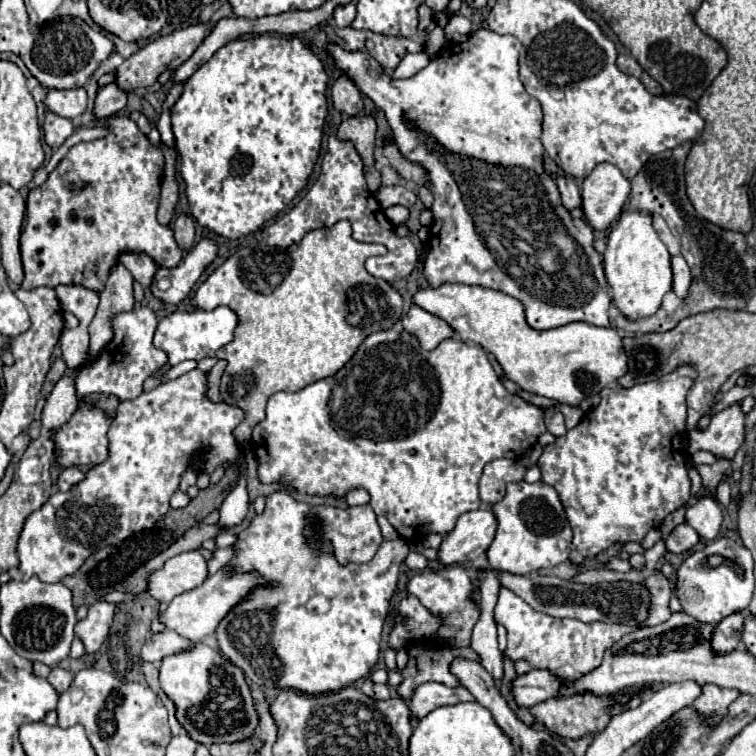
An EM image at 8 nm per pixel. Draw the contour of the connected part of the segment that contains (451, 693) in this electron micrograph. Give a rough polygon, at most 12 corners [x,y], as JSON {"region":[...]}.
{"region":[[426,682],[410,698],[412,718],[474,700],[464,686]]}

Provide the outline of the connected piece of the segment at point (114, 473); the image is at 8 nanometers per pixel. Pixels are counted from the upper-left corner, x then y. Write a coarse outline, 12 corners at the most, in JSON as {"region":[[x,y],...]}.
{"region":[[198,368],[118,406],[110,456],[24,524],[60,582],[152,528],[186,468],[236,462],[244,412]]}

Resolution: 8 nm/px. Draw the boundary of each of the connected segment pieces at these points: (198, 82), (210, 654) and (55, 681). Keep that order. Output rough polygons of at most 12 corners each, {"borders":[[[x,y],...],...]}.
{"borders":[[[300,38],[232,40],[172,130],[190,212],[224,238],[298,196],[328,114]],[[206,644],[166,656],[160,686],[198,744],[250,738],[242,670]],[[54,666],[48,682],[58,694],[70,688],[74,674]]]}

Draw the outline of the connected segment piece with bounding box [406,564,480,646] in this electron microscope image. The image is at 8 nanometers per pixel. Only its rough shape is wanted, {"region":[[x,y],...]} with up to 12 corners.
{"region":[[458,564],[418,572],[406,584],[434,614],[436,638],[468,646],[480,616],[470,574]]}

